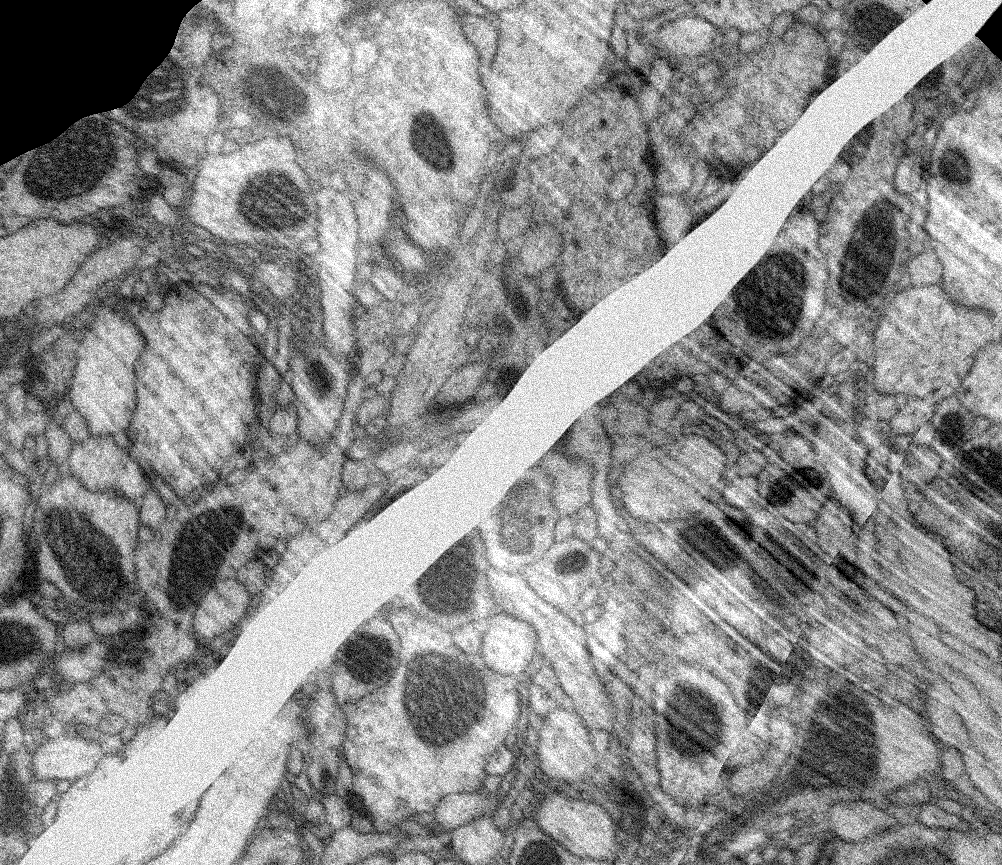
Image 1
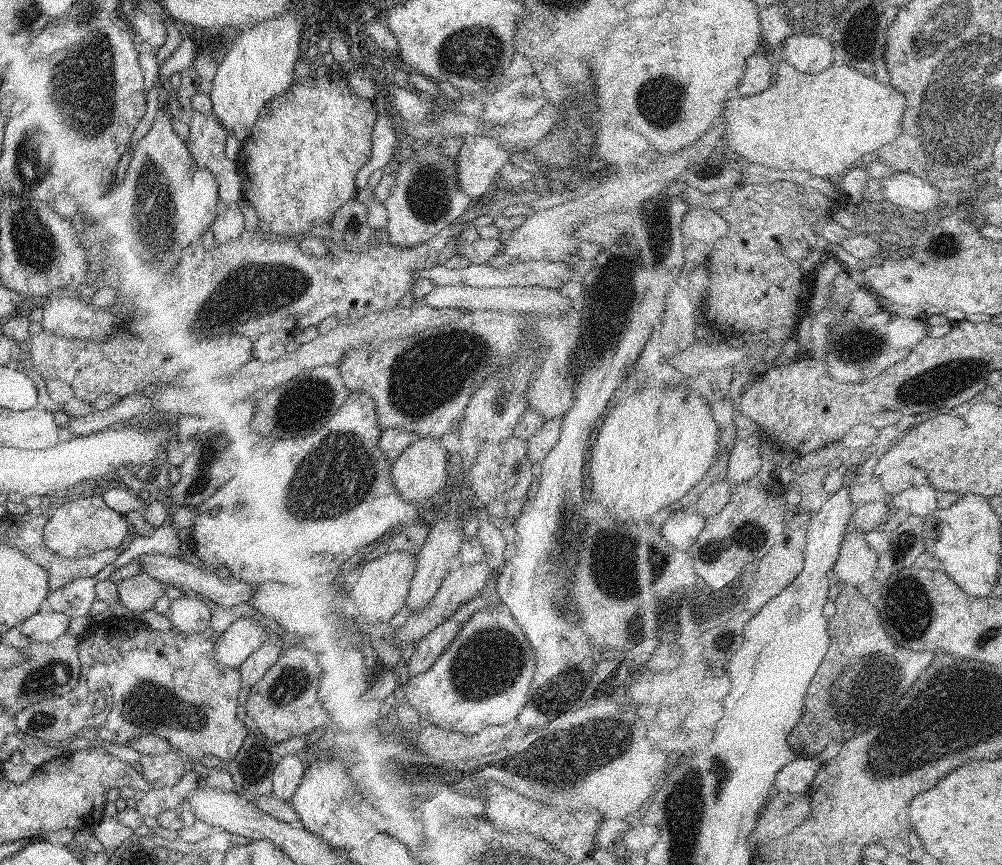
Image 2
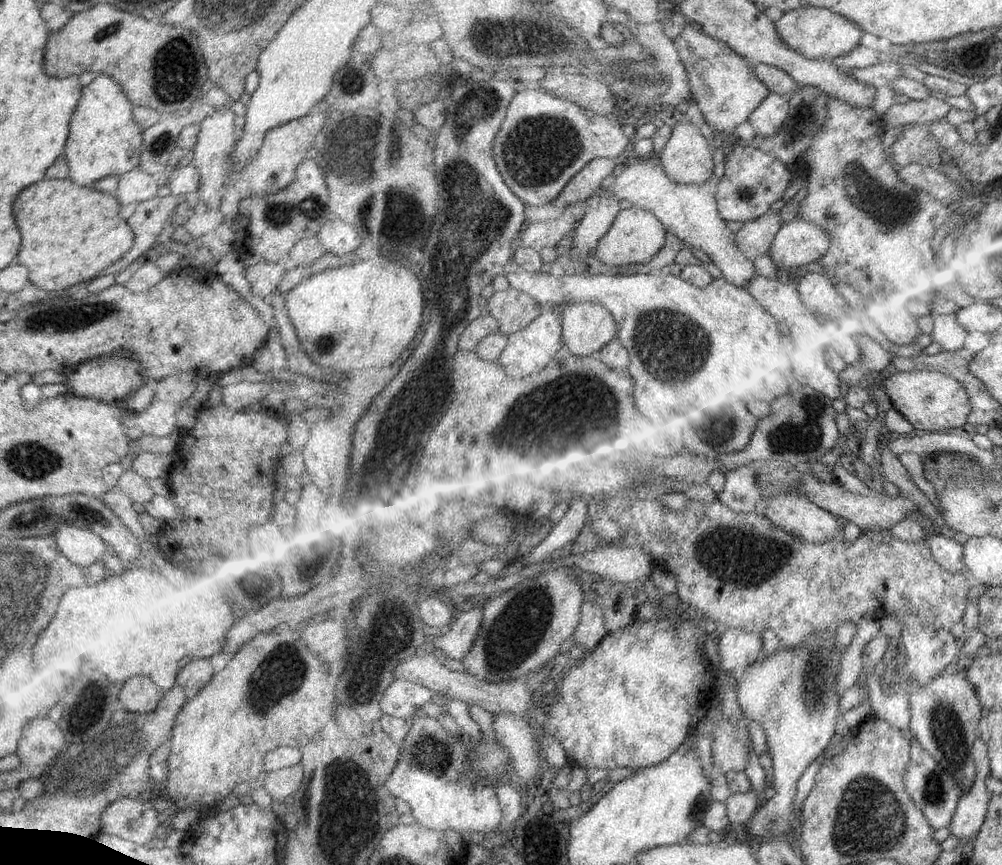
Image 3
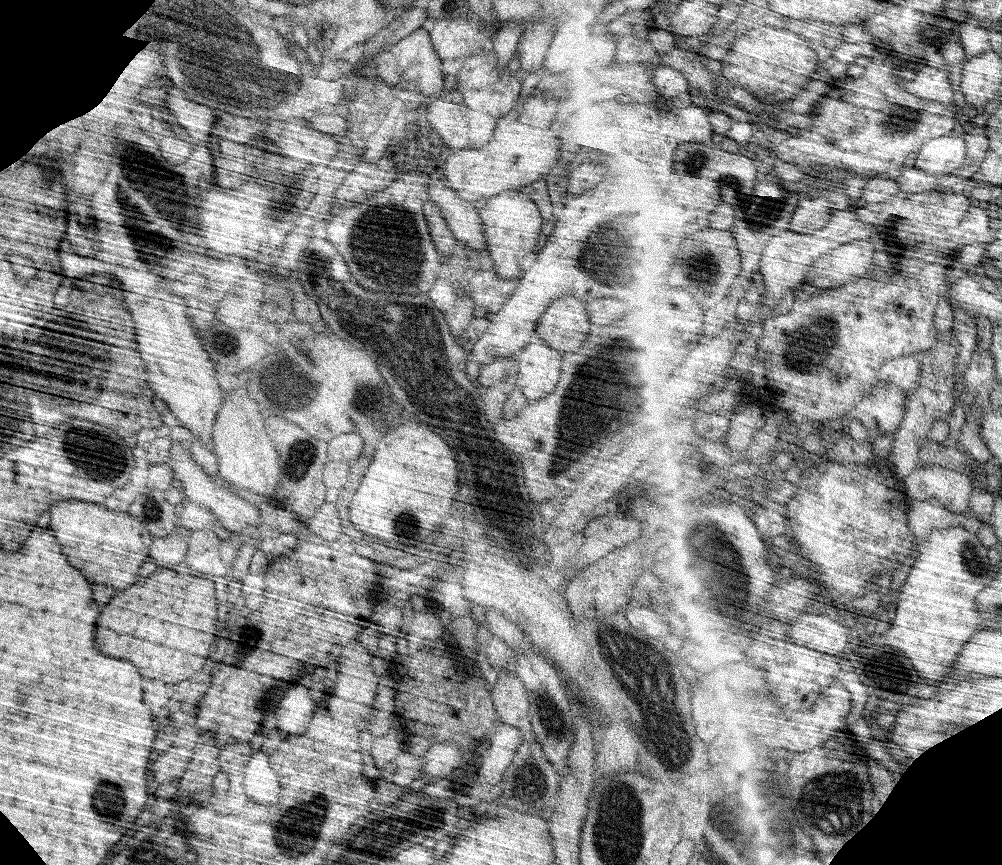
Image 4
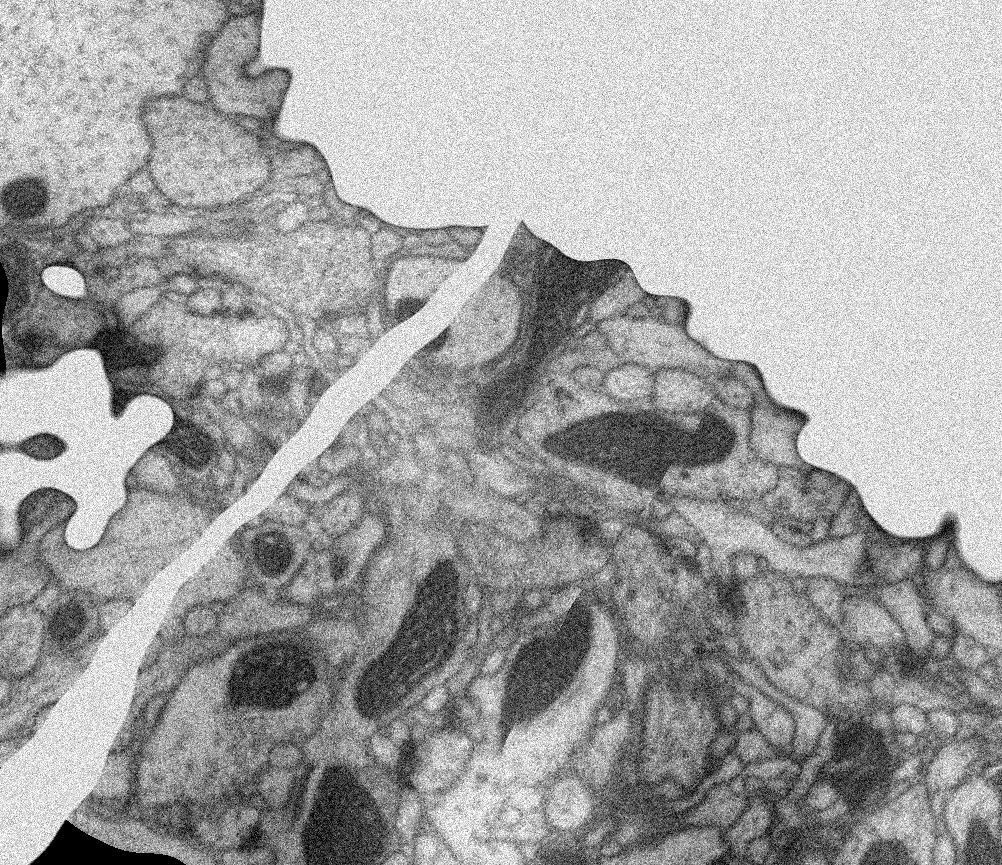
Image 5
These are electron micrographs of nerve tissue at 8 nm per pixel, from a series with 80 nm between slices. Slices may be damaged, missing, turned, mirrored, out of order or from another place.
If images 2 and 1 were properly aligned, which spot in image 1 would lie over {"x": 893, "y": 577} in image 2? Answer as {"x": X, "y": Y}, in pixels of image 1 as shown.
{"x": 961, "y": 452}

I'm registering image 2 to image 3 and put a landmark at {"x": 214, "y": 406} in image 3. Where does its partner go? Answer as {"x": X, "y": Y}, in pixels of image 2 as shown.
{"x": 783, "y": 327}

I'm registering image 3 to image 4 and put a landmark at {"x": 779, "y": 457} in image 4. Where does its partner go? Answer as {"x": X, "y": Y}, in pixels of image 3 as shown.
{"x": 641, "y": 600}

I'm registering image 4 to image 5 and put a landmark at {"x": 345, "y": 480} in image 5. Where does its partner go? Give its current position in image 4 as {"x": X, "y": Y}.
{"x": 487, "y": 685}

